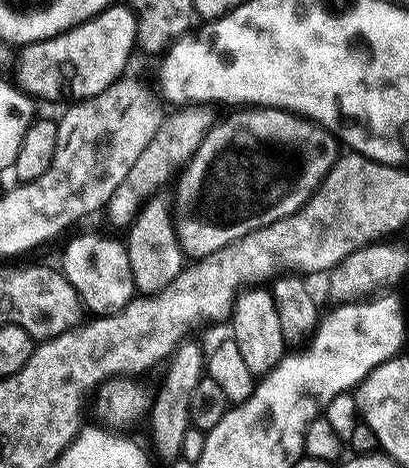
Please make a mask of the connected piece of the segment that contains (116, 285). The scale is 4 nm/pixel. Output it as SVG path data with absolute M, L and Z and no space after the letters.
M85 232L77 236L65 248L61 256L59 270L67 282L77 291L86 309L93 311L94 317L110 316L128 306L134 299L133 275L129 265L129 250L124 243L112 240L109 236L100 236L97 232Z

